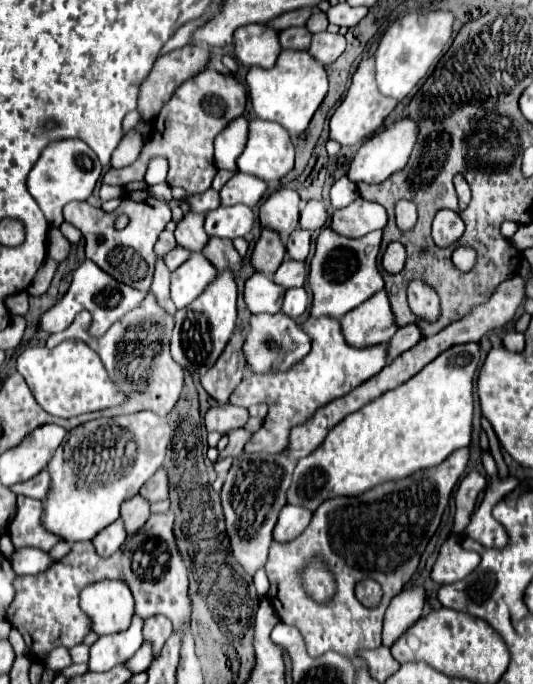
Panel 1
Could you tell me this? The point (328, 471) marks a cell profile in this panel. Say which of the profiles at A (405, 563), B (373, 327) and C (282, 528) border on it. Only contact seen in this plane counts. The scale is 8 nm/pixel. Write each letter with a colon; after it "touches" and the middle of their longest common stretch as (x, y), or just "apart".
A: touches (391, 480)
B: apart
C: touches (302, 506)

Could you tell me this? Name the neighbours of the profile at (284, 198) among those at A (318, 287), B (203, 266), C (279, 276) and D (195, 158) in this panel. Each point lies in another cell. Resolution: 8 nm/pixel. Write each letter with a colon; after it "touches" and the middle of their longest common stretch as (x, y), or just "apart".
A: apart
B: apart
C: apart
D: apart

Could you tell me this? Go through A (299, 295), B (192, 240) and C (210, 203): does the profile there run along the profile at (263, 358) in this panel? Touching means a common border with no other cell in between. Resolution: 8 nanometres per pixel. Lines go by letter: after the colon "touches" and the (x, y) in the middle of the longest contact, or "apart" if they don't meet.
A: touches (287, 315)
B: apart
C: apart

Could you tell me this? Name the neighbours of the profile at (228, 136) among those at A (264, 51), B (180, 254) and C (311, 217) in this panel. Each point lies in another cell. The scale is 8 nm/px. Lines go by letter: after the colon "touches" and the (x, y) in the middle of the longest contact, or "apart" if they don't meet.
A: apart
B: apart
C: apart

